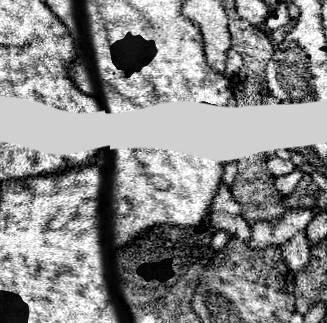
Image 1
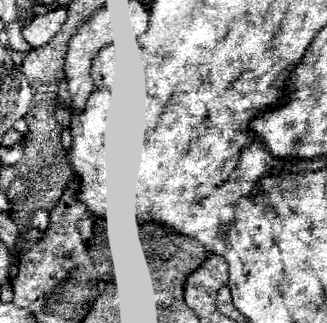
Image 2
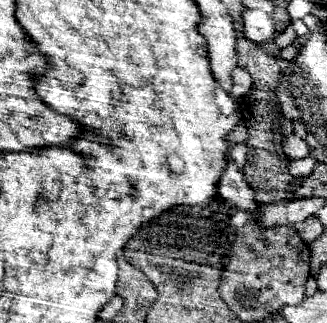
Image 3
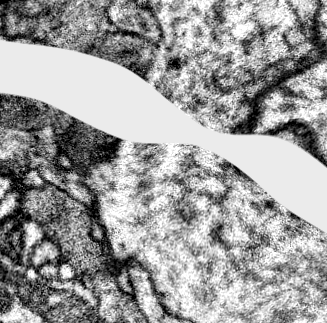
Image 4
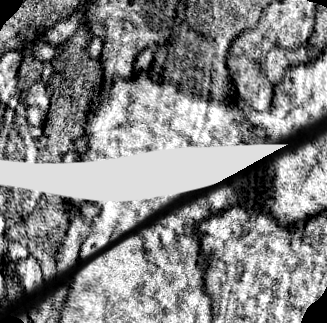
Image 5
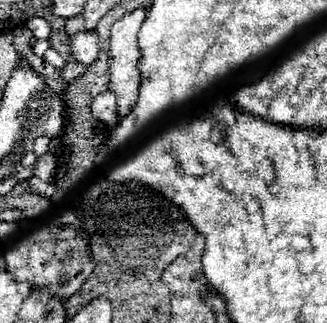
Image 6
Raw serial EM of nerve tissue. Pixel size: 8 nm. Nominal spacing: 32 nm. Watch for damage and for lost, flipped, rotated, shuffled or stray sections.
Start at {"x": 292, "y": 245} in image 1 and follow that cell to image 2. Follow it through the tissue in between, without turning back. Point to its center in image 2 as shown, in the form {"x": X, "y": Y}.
{"x": 3, "y": 226}

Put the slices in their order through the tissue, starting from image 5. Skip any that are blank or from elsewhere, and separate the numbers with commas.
5, 2, 4, 1, 3, 6

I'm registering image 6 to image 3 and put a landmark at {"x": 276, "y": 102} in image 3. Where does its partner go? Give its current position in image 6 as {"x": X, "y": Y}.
{"x": 64, "y": 123}

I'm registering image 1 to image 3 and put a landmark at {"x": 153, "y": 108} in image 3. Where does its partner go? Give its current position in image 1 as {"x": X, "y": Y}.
{"x": 144, "y": 90}

